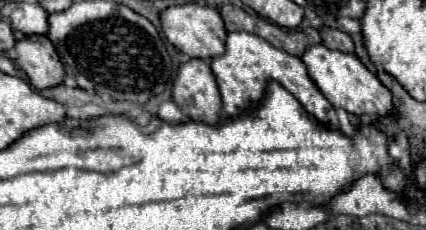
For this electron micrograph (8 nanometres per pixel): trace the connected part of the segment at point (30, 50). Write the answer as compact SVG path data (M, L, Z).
M28 35L16 41L16 65L26 71L36 89L58 87L66 79L66 69L46 35Z

